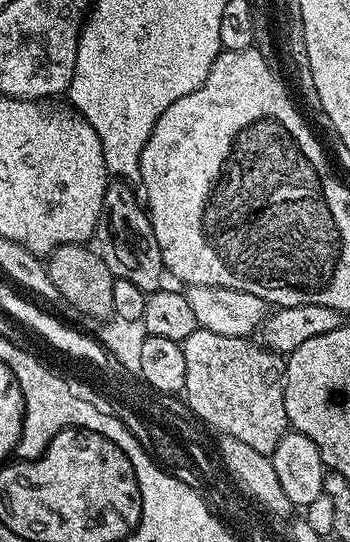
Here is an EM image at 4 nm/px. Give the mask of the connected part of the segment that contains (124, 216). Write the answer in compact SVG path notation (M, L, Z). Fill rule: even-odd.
M118 178L112 179L105 190L103 211L99 218L99 227L95 229L94 239L99 240L97 251L105 266L115 275L116 280L133 282L145 293L158 292L164 287L165 269L161 258L161 246L153 234L151 218L141 203L140 197L130 183Z

